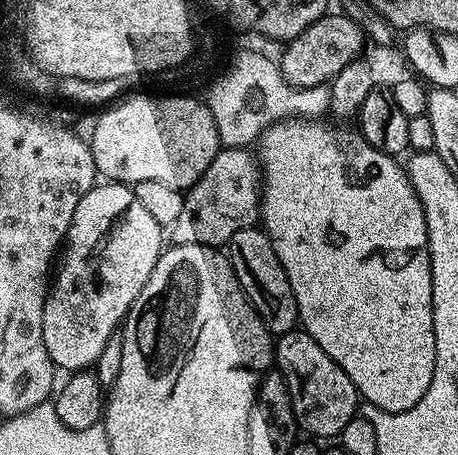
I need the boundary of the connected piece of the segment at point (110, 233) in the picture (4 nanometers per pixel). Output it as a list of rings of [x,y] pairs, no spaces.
[[[104,181],[92,187],[92,189],[84,193],[82,199],[79,200],[78,207],[75,208],[74,218],[68,228],[65,242],[62,246],[60,258],[49,286],[48,298],[44,302],[43,309],[43,342],[46,344],[46,351],[51,357],[53,366],[57,368],[68,369],[67,372],[79,372],[91,368],[98,358],[101,357],[102,351],[105,350],[106,343],[109,342],[110,335],[119,330],[123,324],[123,320],[128,316],[129,310],[141,293],[141,285],[116,285],[116,182]]]

